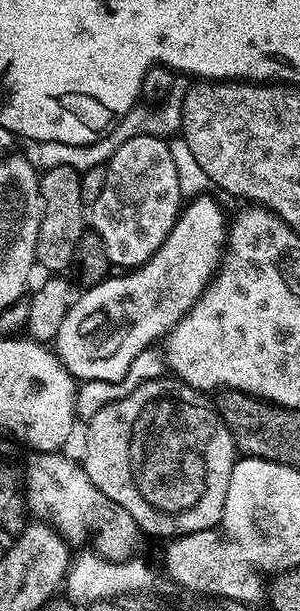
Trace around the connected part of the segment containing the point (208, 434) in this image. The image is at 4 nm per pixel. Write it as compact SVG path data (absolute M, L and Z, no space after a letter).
M165 375L159 381L142 383L142 387L130 391L130 395L102 407L102 411L98 411L98 415L87 418L88 438L84 441L84 457L82 456L86 475L90 475L90 483L94 483L94 487L98 487L98 491L102 491L102 495L106 495L106 499L118 503L118 507L126 507L126 511L130 511L136 525L145 534L153 533L156 537L164 537L163 539L175 539L185 537L187 533L213 529L222 519L222 511L226 507L226 487L230 487L230 471L238 459L238 454L226 423L222 423L222 419L216 414L213 402L209 398L207 401L204 397L207 396L201 390L191 389L175 376Z

